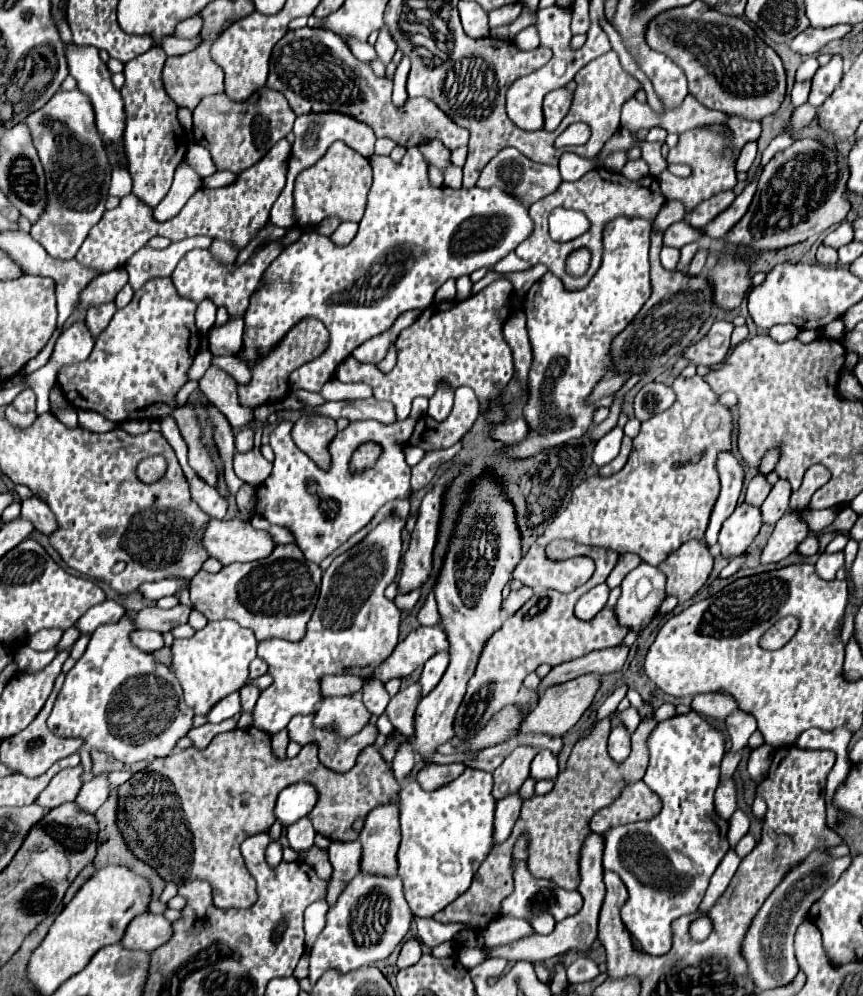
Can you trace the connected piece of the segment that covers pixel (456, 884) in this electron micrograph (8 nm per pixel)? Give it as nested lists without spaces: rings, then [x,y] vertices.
[[[465,768],[461,776],[431,792],[421,790],[421,786],[415,780],[411,780],[401,790],[399,794],[401,846],[397,852],[397,860],[399,860],[399,878],[403,880],[403,892],[413,914],[429,918],[439,910],[443,910],[447,904],[451,904],[457,896],[461,896],[469,888],[477,868],[487,858],[493,846],[491,834],[493,834],[495,798],[491,796],[491,788],[493,788],[493,776],[489,772]]]

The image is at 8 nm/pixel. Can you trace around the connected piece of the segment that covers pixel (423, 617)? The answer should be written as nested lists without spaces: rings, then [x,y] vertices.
[[[433,592],[427,594],[421,610],[417,612],[417,620],[419,620],[419,624],[423,624],[423,626],[435,626],[435,624],[441,622],[441,614],[439,614],[439,610],[437,610],[437,600],[435,600]]]

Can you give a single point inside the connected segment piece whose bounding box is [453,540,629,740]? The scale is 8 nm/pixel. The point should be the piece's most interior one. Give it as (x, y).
(498, 681)

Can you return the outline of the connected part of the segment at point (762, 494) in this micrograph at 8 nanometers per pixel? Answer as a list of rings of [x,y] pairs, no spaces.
[[[761,474],[755,476],[755,478],[749,482],[747,490],[745,490],[745,504],[759,506],[759,504],[767,498],[769,490],[771,490],[771,484],[765,482],[765,476],[761,476]]]

